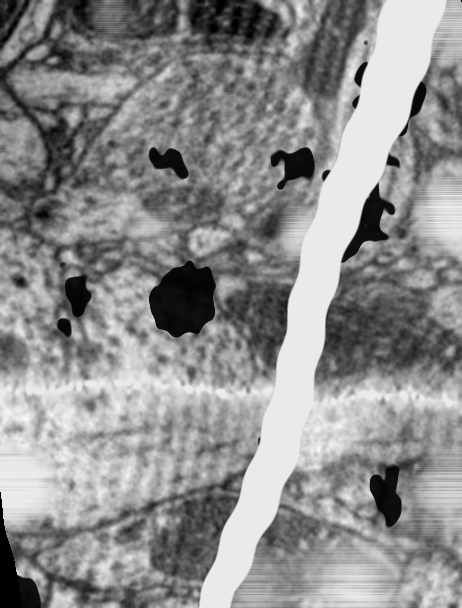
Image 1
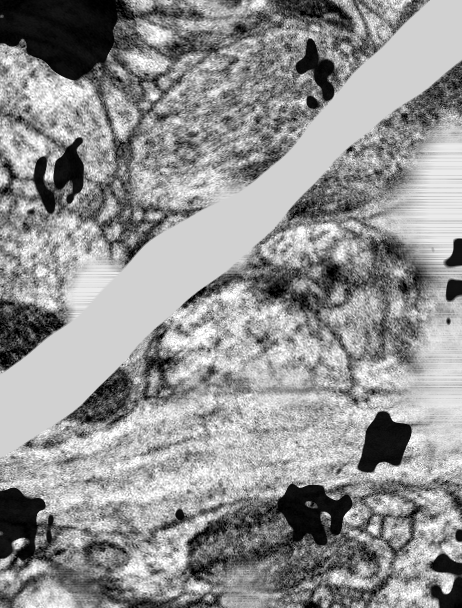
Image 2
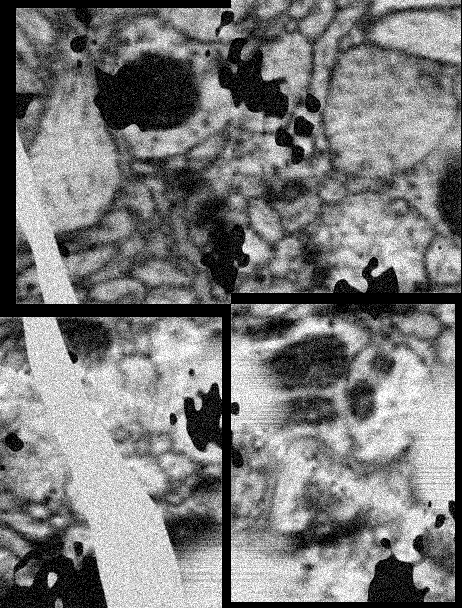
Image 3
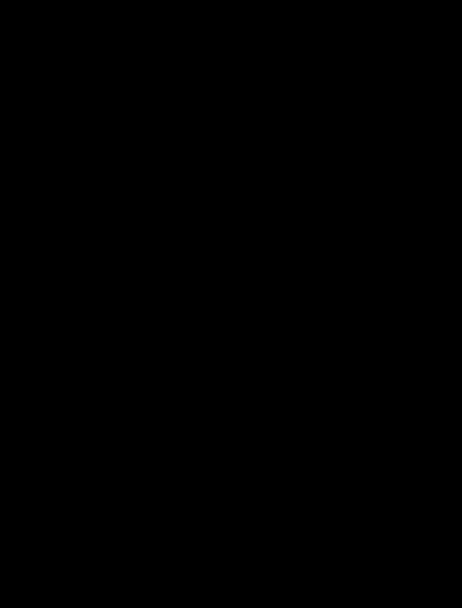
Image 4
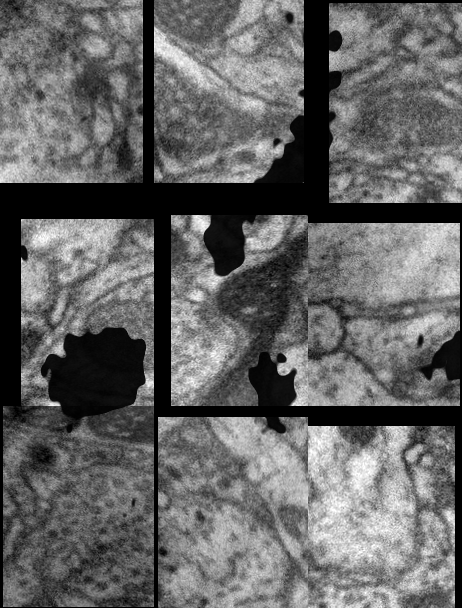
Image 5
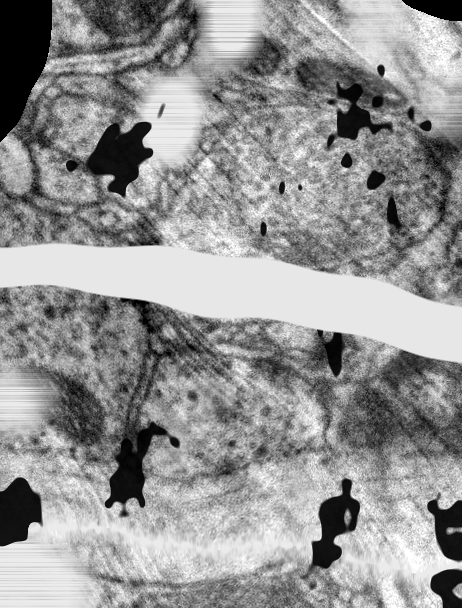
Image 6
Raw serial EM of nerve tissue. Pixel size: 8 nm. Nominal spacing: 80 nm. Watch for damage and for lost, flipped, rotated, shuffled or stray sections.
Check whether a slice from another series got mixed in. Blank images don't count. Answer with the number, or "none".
3

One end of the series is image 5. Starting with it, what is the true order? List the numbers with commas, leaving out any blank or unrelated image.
5, 1, 6, 2

